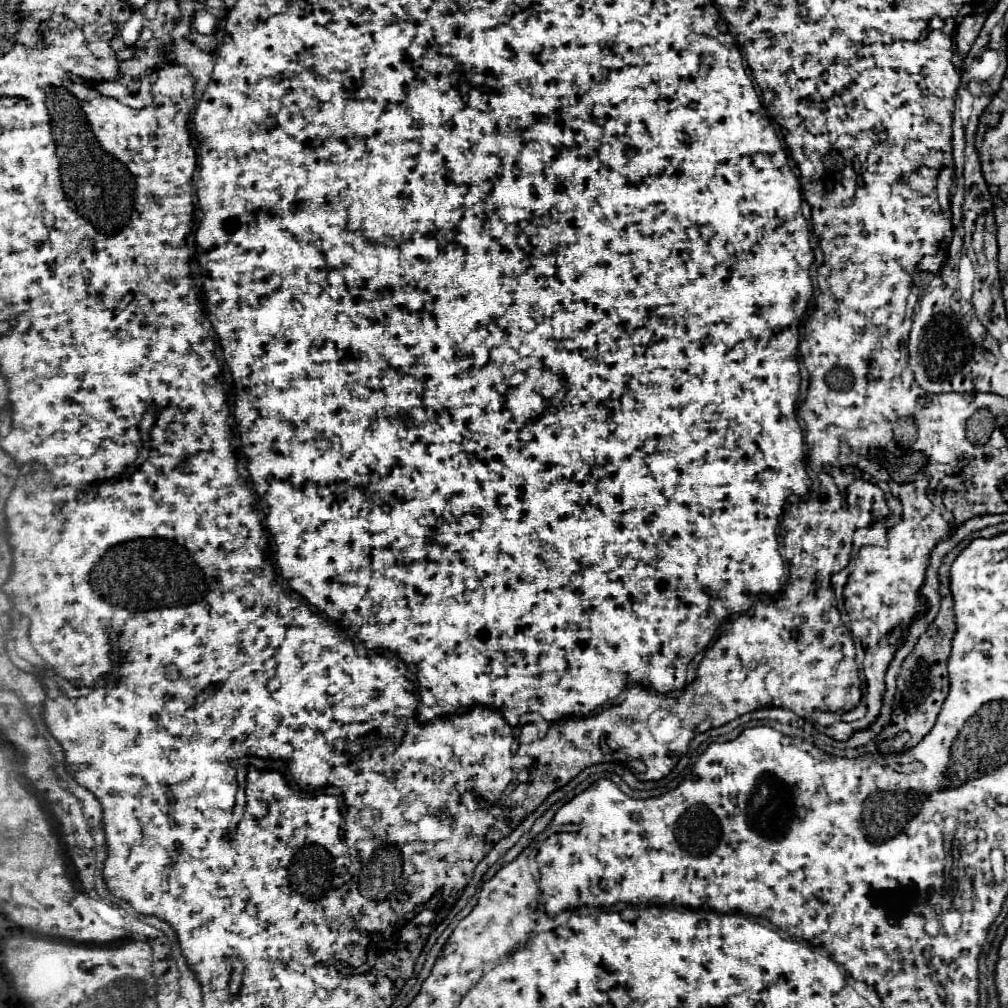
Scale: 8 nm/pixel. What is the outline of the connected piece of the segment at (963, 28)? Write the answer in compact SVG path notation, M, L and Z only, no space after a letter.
M975 14L975 16L965 16L959 24L957 24L957 34L955 34L955 44L961 56L967 56L969 48L973 46L981 26L985 22L983 14Z

